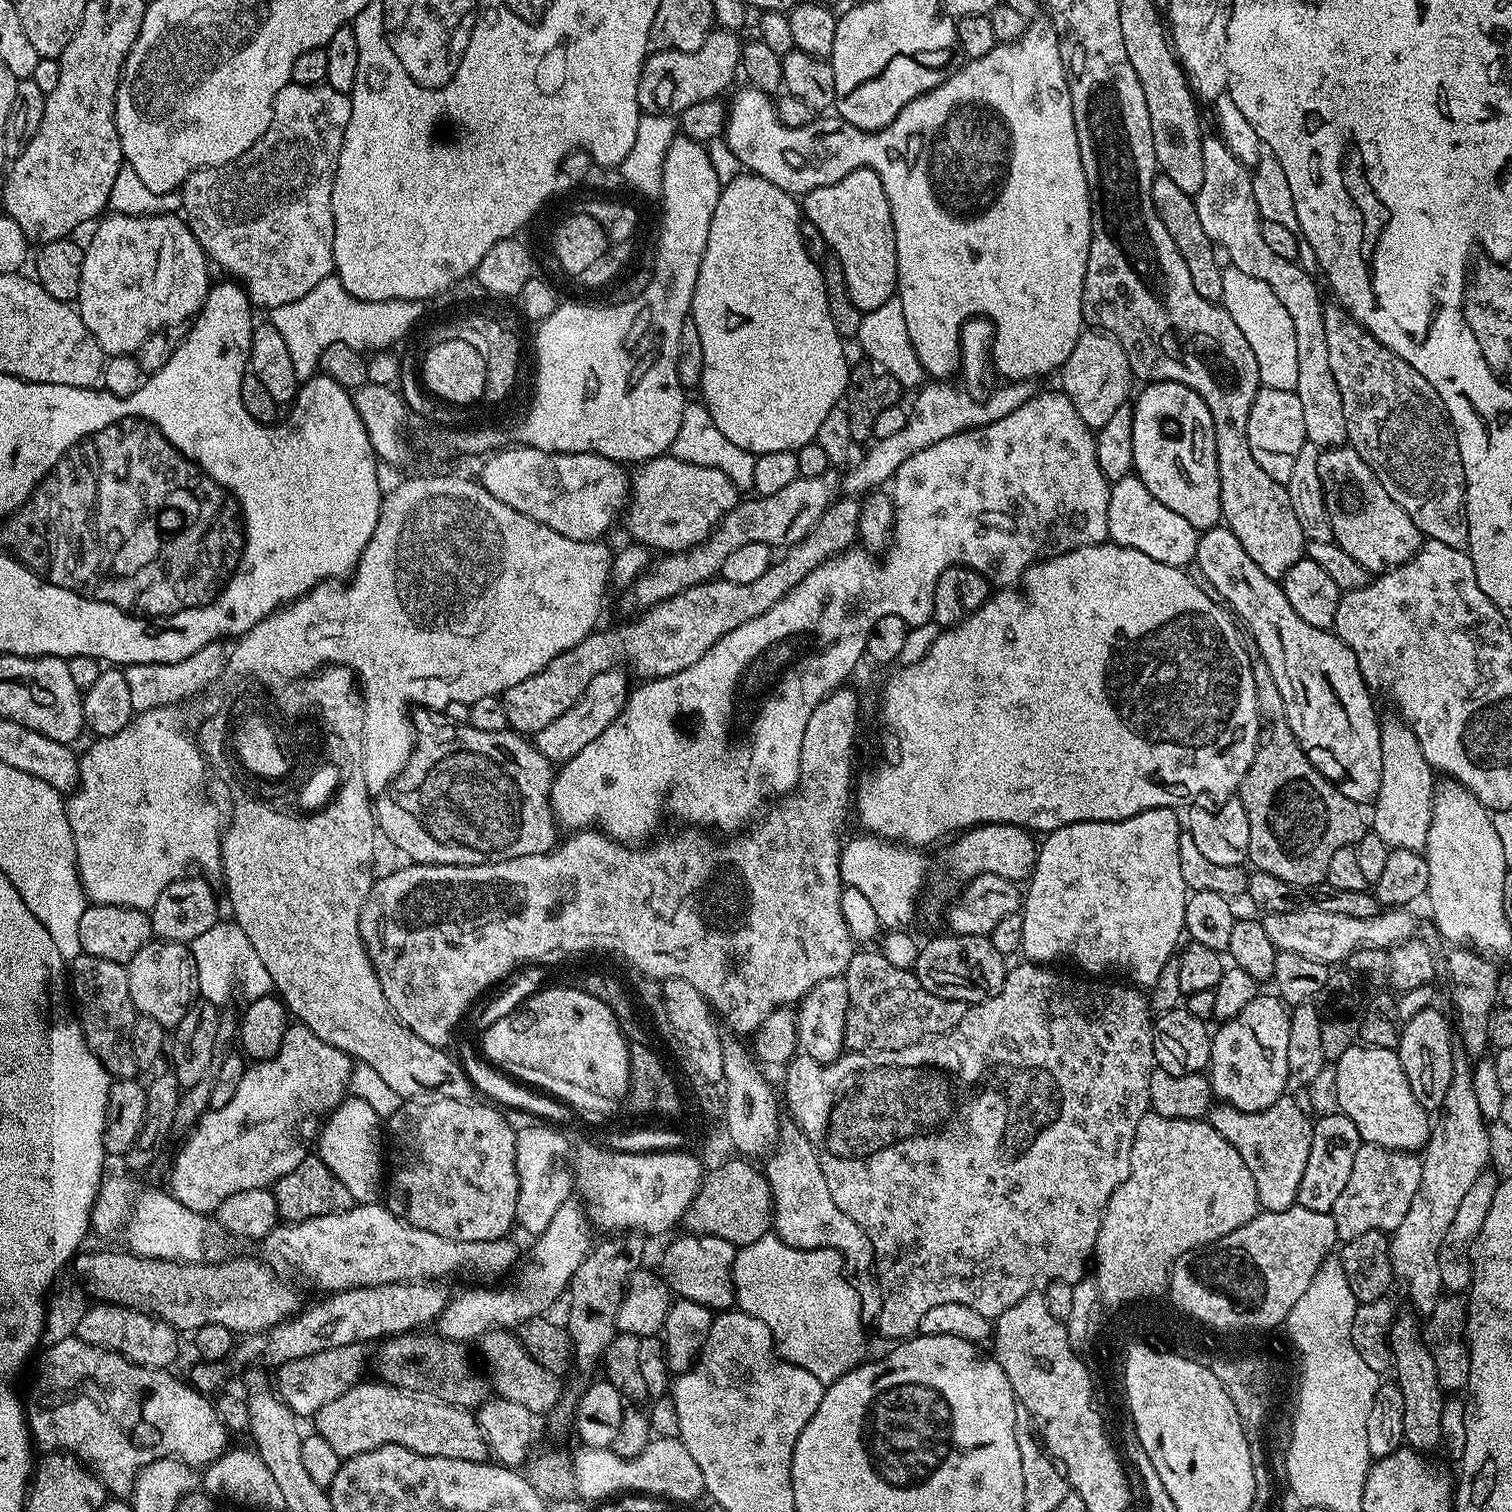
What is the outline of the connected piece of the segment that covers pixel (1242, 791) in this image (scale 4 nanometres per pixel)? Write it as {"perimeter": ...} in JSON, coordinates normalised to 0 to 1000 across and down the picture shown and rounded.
{"perimeter":[[[824,415],[820,415],[820,424],[824,430],[824,435],[827,435],[827,443],[829,446],[831,461],[833,468],[833,487],[829,499],[829,504],[827,509],[824,509],[823,517],[819,522],[819,530],[824,536],[827,545],[827,557],[825,568],[827,573],[832,577],[843,578],[848,583],[853,586],[857,585],[860,587],[865,587],[867,585],[876,584],[877,573],[880,573],[880,567],[888,560],[896,559],[902,554],[903,540],[900,532],[894,530],[886,522],[875,513],[866,504],[865,499],[861,496],[858,488],[852,479],[851,467],[848,464],[848,459],[845,459],[845,454],[843,451],[843,446],[840,446],[840,440],[837,440],[837,435],[835,435],[835,429],[829,425],[829,419]]]}

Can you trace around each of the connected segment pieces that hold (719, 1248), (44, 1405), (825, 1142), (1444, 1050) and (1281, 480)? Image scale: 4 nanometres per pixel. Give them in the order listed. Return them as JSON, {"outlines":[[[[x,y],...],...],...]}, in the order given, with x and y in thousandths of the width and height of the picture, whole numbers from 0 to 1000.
{"outlines":[[[[452,816],[439,828],[438,843],[445,855],[450,860],[462,861],[472,866],[481,866],[487,862],[487,846],[484,841],[487,837],[487,823],[472,817]]],[[[51,883],[46,885],[41,885],[41,888],[32,889],[28,893],[30,894],[27,896],[26,900],[24,902],[24,911],[21,913],[21,919],[19,921],[19,934],[17,933],[18,946],[20,948],[20,950],[21,947],[21,950],[24,952],[25,957],[32,958],[29,959],[39,959],[50,963],[54,968],[58,970],[59,974],[62,974],[63,976],[66,978],[67,981],[69,981],[72,990],[87,990],[87,987],[90,985],[91,972],[97,970],[98,968],[102,968],[103,966],[116,964],[117,966],[121,966],[122,968],[126,970],[128,972],[132,972],[138,968],[141,968],[144,964],[148,962],[149,958],[151,957],[151,950],[152,950],[152,945],[146,939],[142,928],[136,921],[130,920],[126,915],[122,914],[121,915],[118,911],[113,910],[112,908],[103,905],[106,903],[101,903],[98,901],[84,899],[79,894],[72,894],[60,888],[56,888]]],[[[677,636],[672,642],[668,642],[663,655],[657,657],[657,660],[652,660],[652,663],[644,664],[640,666],[636,676],[631,679],[626,684],[619,685],[617,688],[610,688],[604,692],[599,692],[597,694],[589,694],[588,696],[562,696],[559,695],[558,698],[555,698],[552,702],[544,704],[538,700],[527,697],[524,699],[521,704],[521,710],[519,712],[519,725],[517,726],[521,729],[524,734],[523,740],[528,743],[529,747],[533,750],[533,753],[538,758],[538,761],[542,767],[544,776],[546,779],[546,787],[549,787],[549,792],[552,792],[552,798],[557,800],[557,803],[562,803],[565,808],[575,819],[577,822],[577,829],[579,833],[578,841],[579,847],[582,849],[582,856],[583,857],[583,866],[581,866],[581,872],[578,876],[579,880],[581,880],[586,886],[589,888],[597,888],[608,882],[610,871],[612,870],[612,866],[616,866],[618,864],[623,864],[623,861],[634,861],[636,864],[642,864],[642,866],[647,866],[647,869],[658,872],[662,870],[671,861],[676,861],[676,858],[687,855],[692,852],[694,848],[698,847],[704,847],[705,849],[710,850],[712,847],[718,846],[718,841],[717,838],[720,838],[725,827],[725,819],[728,809],[730,805],[731,798],[737,790],[737,787],[747,776],[747,766],[749,765],[749,759],[750,753],[753,747],[753,742],[761,735],[761,710],[763,706],[762,700],[762,681],[761,677],[761,661],[753,653],[748,650],[732,651],[730,647],[720,647],[716,651],[712,646],[706,646],[704,643],[698,643],[698,640],[691,639],[685,636]]],[[[948,665],[943,668],[938,668],[938,671],[935,671],[935,673],[928,675],[925,694],[927,708],[930,710],[930,716],[933,716],[933,721],[935,721],[935,726],[938,726],[940,731],[945,734],[949,734],[949,733],[950,734],[954,733],[956,721],[959,721],[959,716],[960,715],[960,700],[962,698],[960,685],[962,688],[962,680],[959,677],[958,673],[957,675],[952,669],[951,667]]],[[[834,256],[829,263],[829,269],[827,269],[824,287],[827,287],[827,300],[829,300],[829,306],[832,306],[832,308],[835,308],[835,311],[837,311],[843,319],[851,321],[858,298],[861,298],[864,293],[864,278],[861,277],[861,266],[857,260]]]]}

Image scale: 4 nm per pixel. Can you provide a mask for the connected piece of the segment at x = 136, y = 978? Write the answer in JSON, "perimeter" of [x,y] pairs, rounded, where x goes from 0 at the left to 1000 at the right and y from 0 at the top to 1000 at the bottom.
{"perimeter":[[[99,622],[84,638],[86,660],[92,671],[102,673],[109,681],[116,681],[126,665],[130,663],[132,653],[128,631],[124,624],[118,622]]]}

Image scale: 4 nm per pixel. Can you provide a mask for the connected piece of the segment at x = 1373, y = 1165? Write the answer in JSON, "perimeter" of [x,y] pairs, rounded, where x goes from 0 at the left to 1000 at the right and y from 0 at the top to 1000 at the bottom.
{"perimeter":[[[900,756],[893,774],[893,780],[888,790],[885,790],[885,795],[882,795],[880,802],[884,818],[891,821],[907,815],[923,815],[923,812],[930,806],[940,782],[940,767],[938,764]]]}

